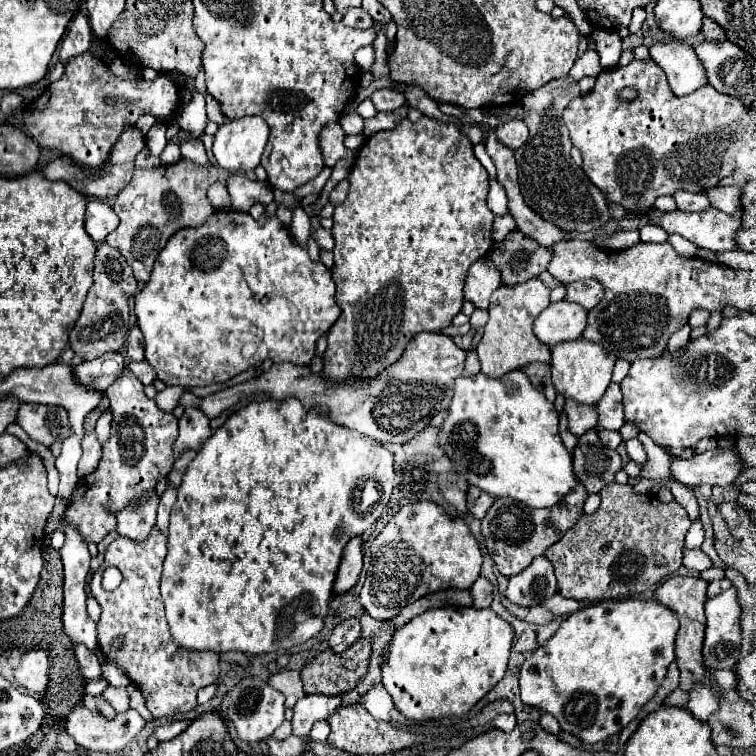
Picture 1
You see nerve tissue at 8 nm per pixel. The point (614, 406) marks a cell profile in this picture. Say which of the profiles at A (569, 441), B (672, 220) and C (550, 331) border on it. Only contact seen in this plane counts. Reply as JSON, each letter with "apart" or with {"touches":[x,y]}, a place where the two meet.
{"A":"apart","B":"apart","C":"apart"}

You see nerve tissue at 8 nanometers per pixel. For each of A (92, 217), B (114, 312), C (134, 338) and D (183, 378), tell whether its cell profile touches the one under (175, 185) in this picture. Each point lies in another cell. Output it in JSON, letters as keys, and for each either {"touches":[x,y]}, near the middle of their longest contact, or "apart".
{"A":{"touches":[117,224]},"B":{"touches":[124,258]},"C":"apart","D":{"touches":[169,239]}}

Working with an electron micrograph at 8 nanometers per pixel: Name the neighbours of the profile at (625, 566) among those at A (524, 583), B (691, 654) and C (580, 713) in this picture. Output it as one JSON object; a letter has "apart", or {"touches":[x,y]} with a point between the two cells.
{"A":{"touches":[553,571]},"B":{"touches":[664,579]},"C":{"touches":[613,598]}}

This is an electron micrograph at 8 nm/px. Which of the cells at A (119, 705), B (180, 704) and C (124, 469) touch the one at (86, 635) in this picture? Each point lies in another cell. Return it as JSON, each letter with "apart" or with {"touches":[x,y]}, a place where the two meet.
{"A":"apart","B":{"touches":[96,635]},"C":{"touches":[77,528]}}

